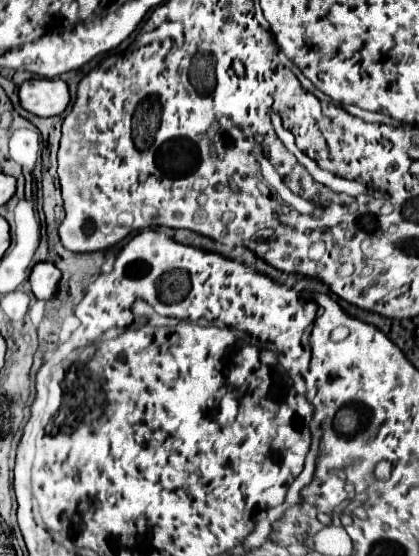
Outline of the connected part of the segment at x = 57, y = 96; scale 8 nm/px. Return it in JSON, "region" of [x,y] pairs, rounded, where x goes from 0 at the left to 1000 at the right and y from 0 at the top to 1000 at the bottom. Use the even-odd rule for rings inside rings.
{"region":[[[74,140],[45,155],[45,183],[84,209],[141,209],[165,187],[165,162],[141,140]]]}

